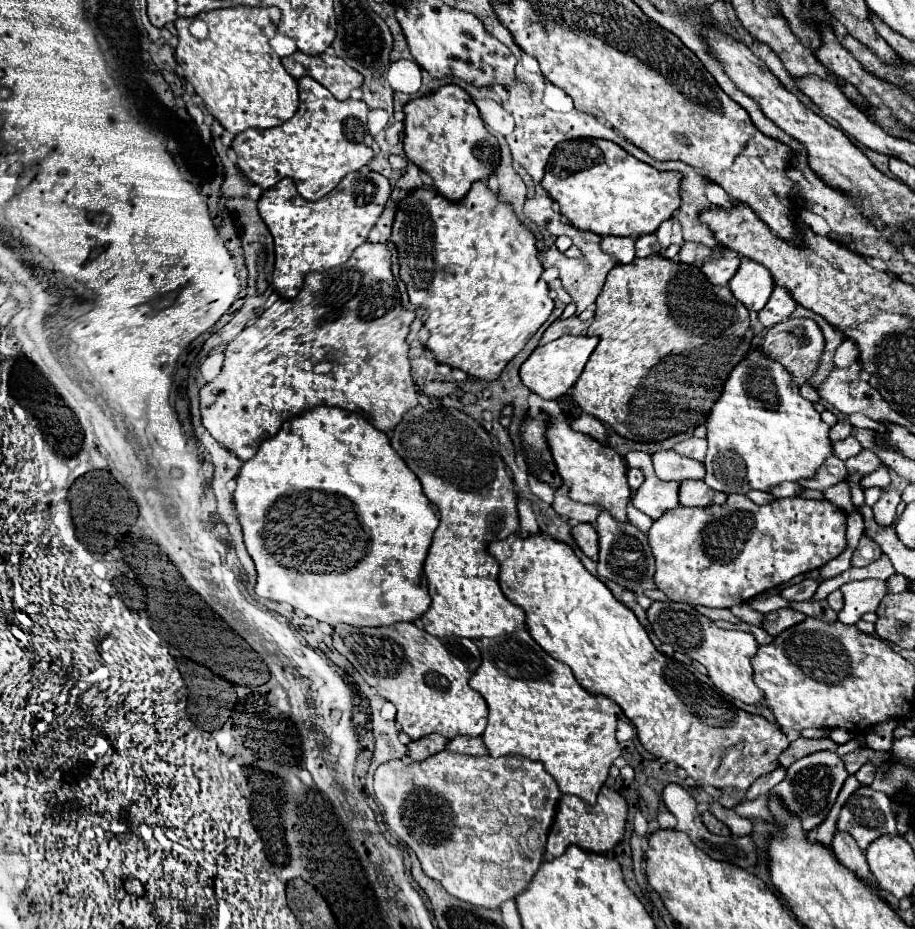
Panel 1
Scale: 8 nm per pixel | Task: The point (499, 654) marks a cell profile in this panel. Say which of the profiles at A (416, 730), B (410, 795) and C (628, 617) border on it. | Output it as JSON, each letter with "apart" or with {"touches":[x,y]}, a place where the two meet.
{"A":{"touches":[481,696]},"B":{"touches":[531,760]},"C":{"touches":[566,664]}}

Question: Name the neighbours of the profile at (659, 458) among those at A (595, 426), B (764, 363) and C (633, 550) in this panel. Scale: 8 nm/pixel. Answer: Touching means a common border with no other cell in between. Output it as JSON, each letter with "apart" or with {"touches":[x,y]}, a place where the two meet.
{"A":"apart","B":{"touches":[705,470]},"C":"apart"}

